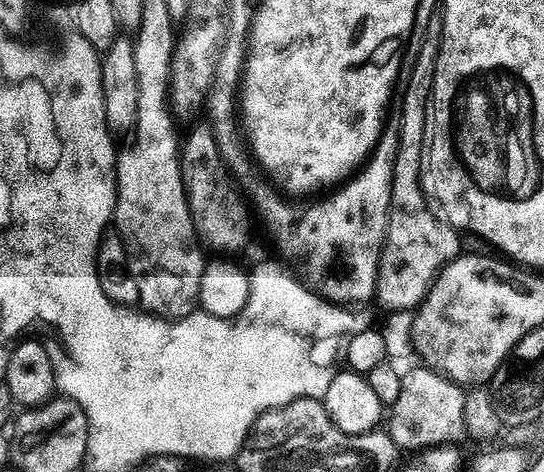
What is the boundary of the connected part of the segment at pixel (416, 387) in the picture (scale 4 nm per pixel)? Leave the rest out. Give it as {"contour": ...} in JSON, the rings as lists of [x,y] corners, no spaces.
{"contour":[[[416,366],[402,375],[399,386],[399,398],[387,412],[387,431],[389,437],[398,449],[440,448],[442,446],[457,446],[466,439],[465,423],[463,422],[463,404],[466,389],[460,384],[454,384],[445,376],[440,376],[432,368]]]}

